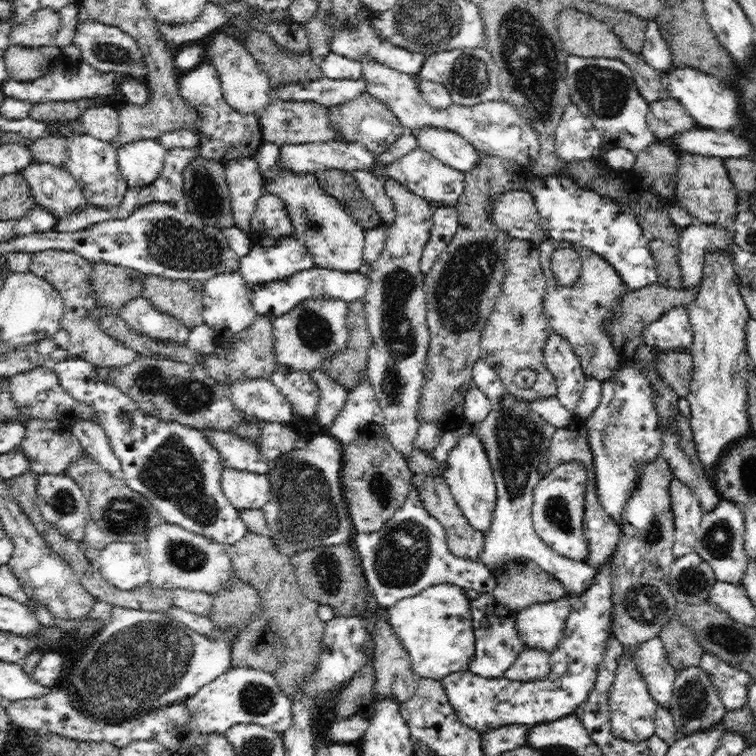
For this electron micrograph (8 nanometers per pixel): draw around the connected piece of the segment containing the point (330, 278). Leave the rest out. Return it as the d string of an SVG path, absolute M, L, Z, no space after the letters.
M315 267L301 271L287 279L276 282L260 283L252 292L252 307L258 315L267 315L272 318L287 314L292 307L298 306L305 299L316 299L318 296L331 296L334 299L343 299L346 303L363 300L365 291L368 290L369 281L366 275L355 272L341 272L331 269Z

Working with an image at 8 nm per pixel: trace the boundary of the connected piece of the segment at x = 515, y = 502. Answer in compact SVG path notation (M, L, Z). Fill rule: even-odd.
M508 392L505 398L493 405L486 418L477 424L483 446L490 455L492 474L496 481L495 519L485 534L484 550L476 556L478 561L497 572L512 559L525 559L550 573L554 580L563 583L568 596L580 596L588 588L599 566L566 558L553 551L536 533L532 520L535 486L540 482L540 458L551 445L556 426L548 424L541 416L529 410L530 401L521 401Z

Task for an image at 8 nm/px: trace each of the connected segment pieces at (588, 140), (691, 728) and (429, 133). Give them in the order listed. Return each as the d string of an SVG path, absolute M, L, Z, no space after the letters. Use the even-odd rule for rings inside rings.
M574 104L566 106L555 130L555 153L562 162L589 160L601 146L602 135Z
M699 666L684 668L677 671L673 684L673 693L669 699L669 710L672 713L677 739L690 737L693 733L716 730L721 723L727 709L717 696L717 690L713 688L709 675Z
M422 127L412 131L417 146L434 158L456 170L472 170L477 163L478 152L460 132L438 127Z

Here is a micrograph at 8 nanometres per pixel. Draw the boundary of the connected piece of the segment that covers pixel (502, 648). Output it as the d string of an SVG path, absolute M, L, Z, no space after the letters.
M481 593L470 602L472 621L474 621L474 637L476 637L476 656L470 662L468 671L484 678L502 678L504 672L512 666L518 654L524 650L525 644L520 640L515 623L515 611L501 605L492 594Z

